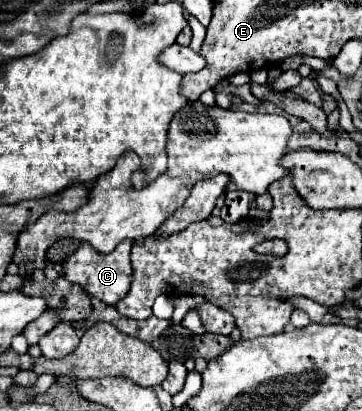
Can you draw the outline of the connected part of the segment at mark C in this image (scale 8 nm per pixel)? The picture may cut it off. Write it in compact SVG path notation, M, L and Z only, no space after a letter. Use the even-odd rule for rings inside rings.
M123 241L117 245L117 249L111 255L101 255L93 251L89 243L81 243L81 247L63 263L63 277L71 281L73 285L79 285L89 297L101 299L107 305L115 305L119 299L125 297L131 285L131 263L129 263L129 251L133 241Z

